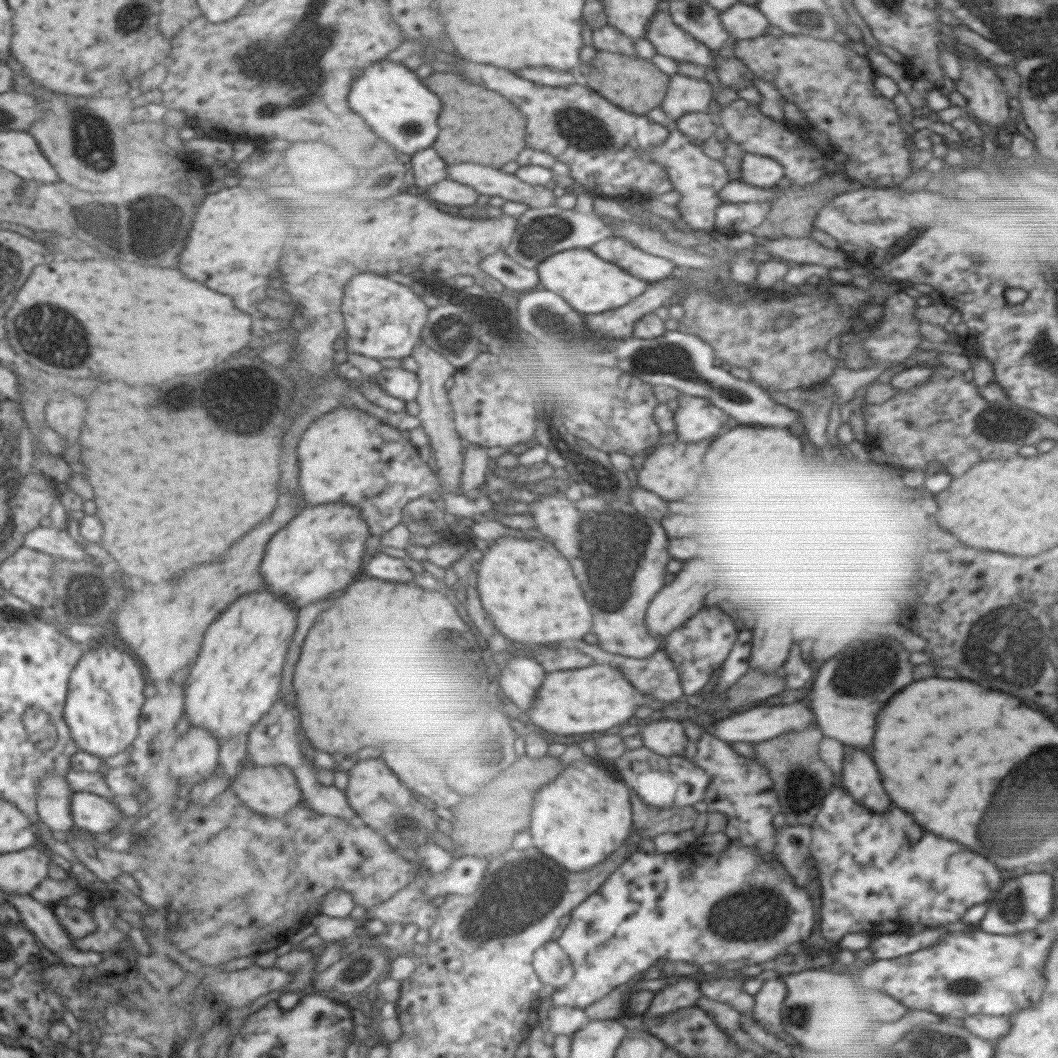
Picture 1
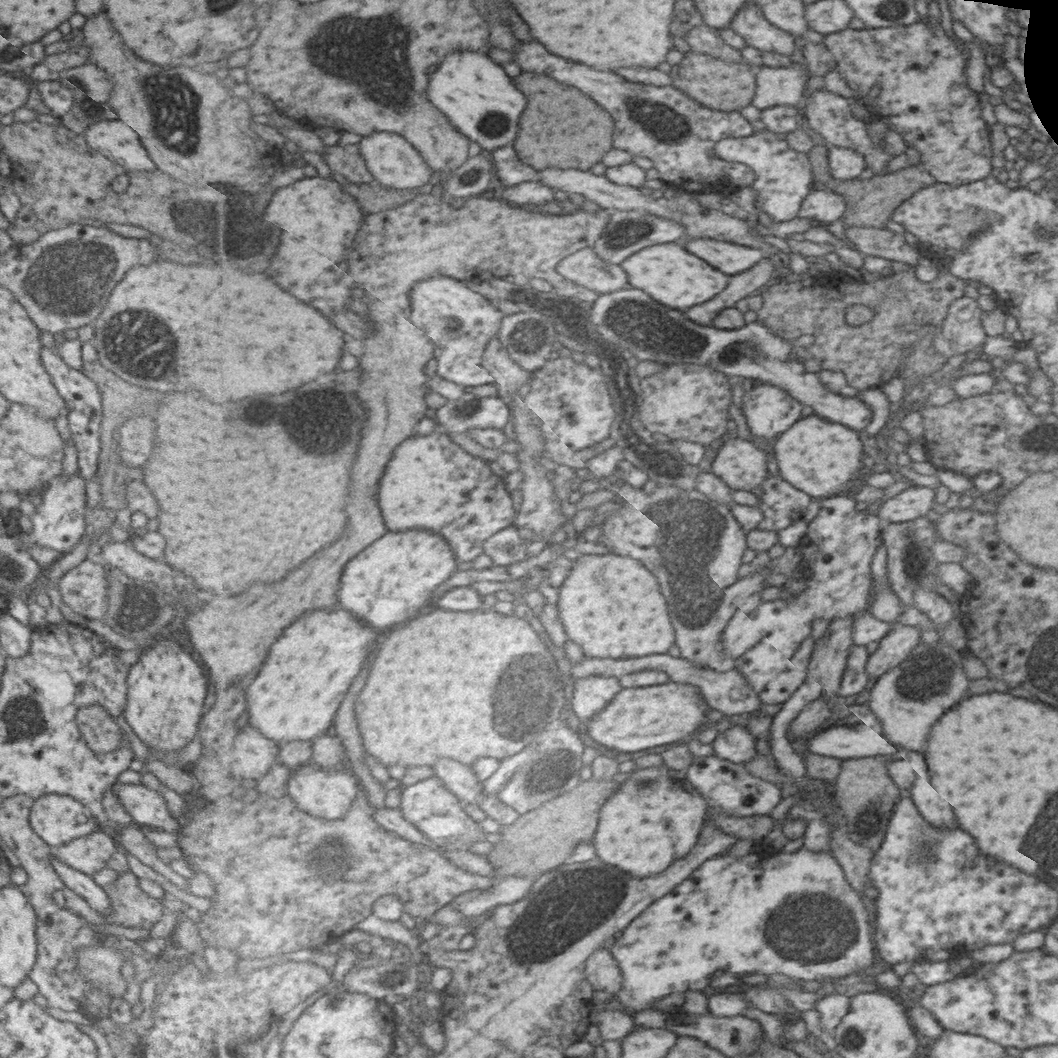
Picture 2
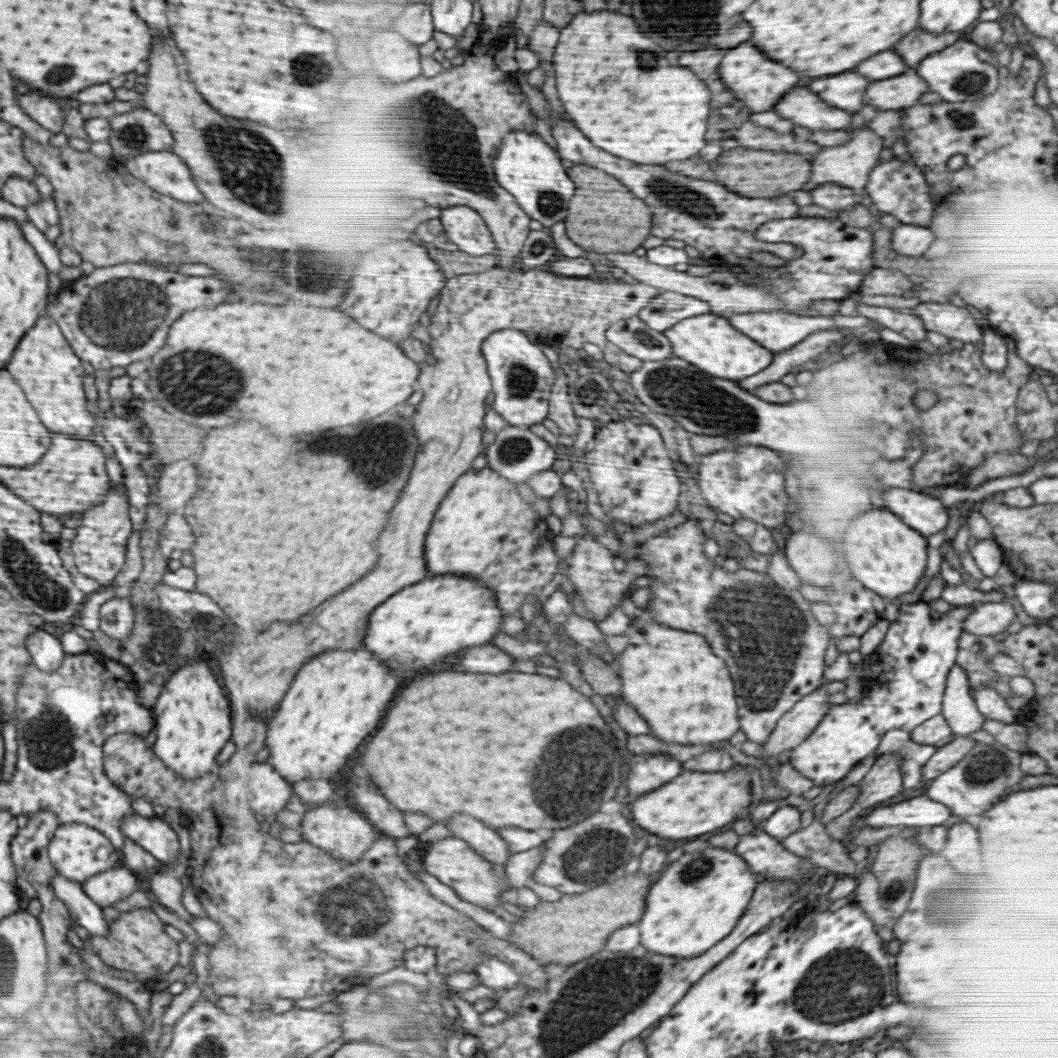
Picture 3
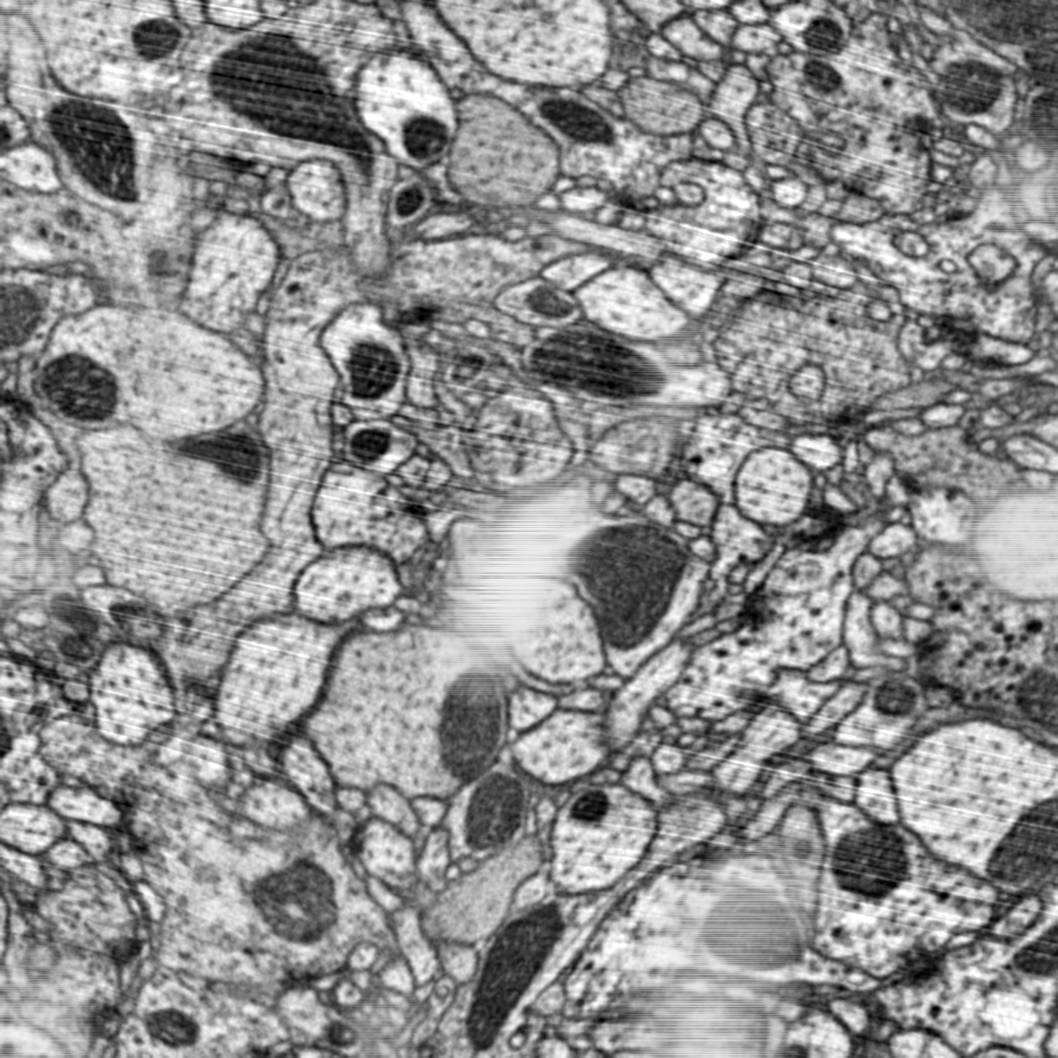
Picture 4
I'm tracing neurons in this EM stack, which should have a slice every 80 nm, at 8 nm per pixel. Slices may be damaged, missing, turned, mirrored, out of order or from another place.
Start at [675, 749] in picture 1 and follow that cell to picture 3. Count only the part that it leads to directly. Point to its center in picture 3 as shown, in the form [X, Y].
[786, 823]

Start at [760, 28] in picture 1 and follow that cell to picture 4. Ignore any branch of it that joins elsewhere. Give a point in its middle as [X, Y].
[762, 39]

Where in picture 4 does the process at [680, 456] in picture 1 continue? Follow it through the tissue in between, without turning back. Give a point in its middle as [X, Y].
[695, 505]

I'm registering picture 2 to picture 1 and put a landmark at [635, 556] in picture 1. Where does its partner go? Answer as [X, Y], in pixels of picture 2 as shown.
[707, 550]

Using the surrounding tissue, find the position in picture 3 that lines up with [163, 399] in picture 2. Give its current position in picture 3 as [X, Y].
[220, 435]

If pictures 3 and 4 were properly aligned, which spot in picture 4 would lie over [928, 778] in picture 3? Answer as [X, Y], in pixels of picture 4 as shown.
[834, 720]

